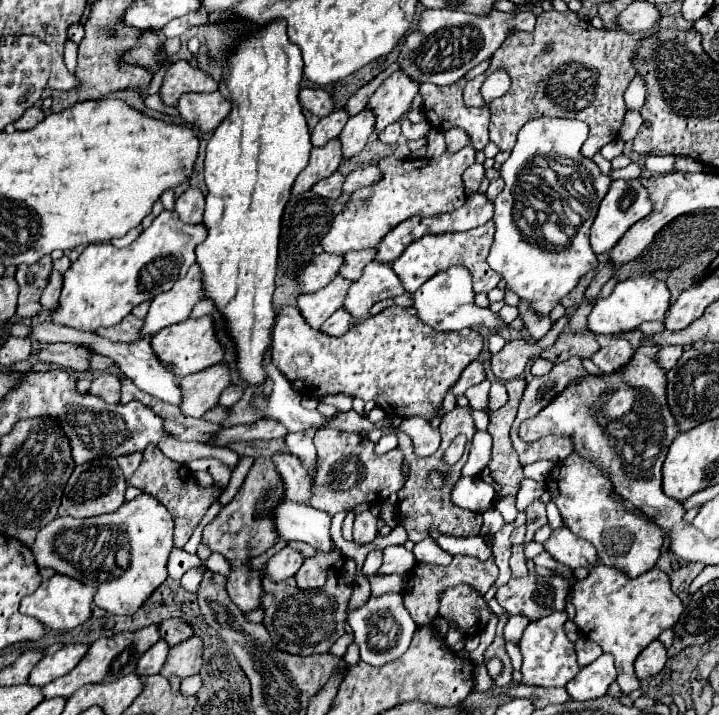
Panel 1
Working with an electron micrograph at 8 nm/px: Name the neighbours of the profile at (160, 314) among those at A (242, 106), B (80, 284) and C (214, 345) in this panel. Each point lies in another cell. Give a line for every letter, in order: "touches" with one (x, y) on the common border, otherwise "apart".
A: touches (203, 277)
B: touches (174, 283)
C: touches (170, 326)

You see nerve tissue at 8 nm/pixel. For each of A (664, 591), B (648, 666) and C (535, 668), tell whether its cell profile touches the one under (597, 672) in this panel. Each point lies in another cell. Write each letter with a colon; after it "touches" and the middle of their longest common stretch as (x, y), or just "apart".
A: touches (612, 657)
B: apart
C: touches (573, 677)

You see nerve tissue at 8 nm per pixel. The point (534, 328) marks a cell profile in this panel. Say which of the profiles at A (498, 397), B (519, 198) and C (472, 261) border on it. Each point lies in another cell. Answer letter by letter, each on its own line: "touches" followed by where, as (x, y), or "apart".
A: apart
B: touches (532, 310)
C: apart

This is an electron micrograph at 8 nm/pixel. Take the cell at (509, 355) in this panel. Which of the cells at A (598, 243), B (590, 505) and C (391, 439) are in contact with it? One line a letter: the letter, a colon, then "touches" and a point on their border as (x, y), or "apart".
A: apart
B: apart
C: apart

